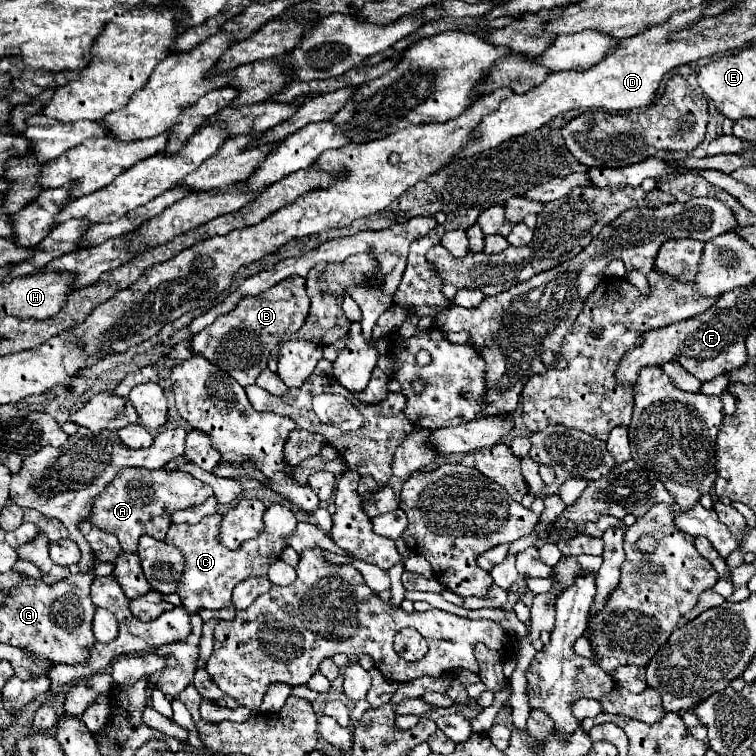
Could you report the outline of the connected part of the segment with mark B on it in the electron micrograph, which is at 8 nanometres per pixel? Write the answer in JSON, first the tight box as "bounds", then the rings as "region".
{"bounds":[191,276,309,386],"region":[[[291,276],[267,292],[257,296],[243,296],[237,308],[219,316],[211,326],[191,338],[193,354],[203,354],[215,366],[225,370],[241,386],[255,384],[261,370],[267,368],[271,350],[281,342],[281,336],[299,330],[309,312],[309,298],[305,294],[305,278]]]}

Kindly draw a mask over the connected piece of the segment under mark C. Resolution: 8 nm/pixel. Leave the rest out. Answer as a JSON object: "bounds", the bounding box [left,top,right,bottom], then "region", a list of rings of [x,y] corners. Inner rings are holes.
{"bounds":[165,504,297,614],"region":[[[273,504],[267,508],[265,530],[253,538],[243,542],[241,550],[229,550],[217,542],[217,530],[221,526],[221,516],[213,514],[203,518],[199,524],[171,524],[165,542],[179,548],[185,556],[185,572],[181,578],[181,588],[177,594],[183,600],[183,606],[195,614],[199,608],[219,610],[231,604],[233,588],[251,578],[251,576],[267,576],[271,564],[281,558],[281,552],[287,548],[285,538],[295,532],[297,516],[283,504]]]}

